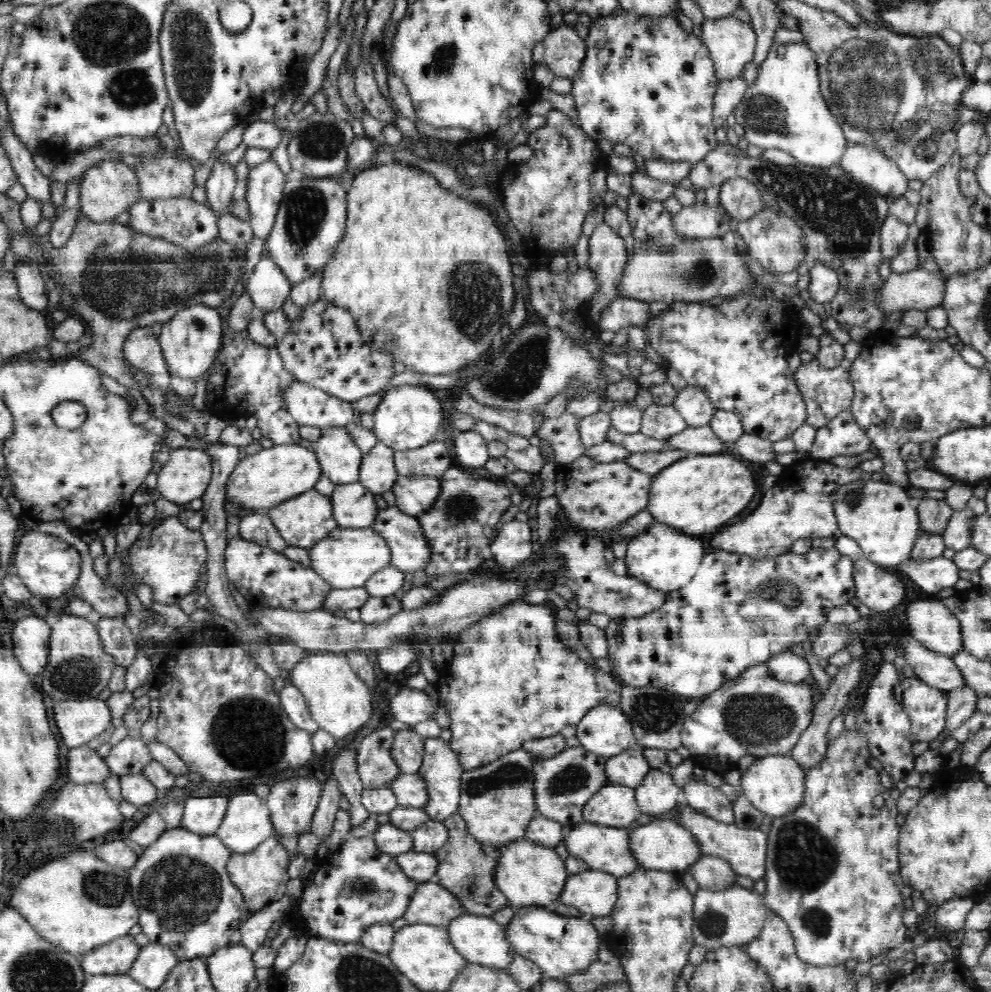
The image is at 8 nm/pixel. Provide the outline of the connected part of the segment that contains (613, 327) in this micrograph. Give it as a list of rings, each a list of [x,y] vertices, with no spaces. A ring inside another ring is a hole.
[[[625,297],[618,299],[611,304],[610,308],[607,308],[600,327],[604,331],[614,333],[628,330],[630,327],[641,327],[646,331],[654,316],[654,314],[648,313],[648,309],[652,306],[637,299]]]

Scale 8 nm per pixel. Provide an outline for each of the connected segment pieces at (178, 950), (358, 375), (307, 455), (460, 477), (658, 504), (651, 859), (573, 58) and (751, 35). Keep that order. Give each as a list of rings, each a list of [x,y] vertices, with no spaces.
[[[178,827],[175,829],[166,829],[150,846],[143,847],[142,854],[138,856],[138,860],[133,864],[130,870],[127,870],[128,877],[131,878],[131,892],[135,899],[135,903],[139,907],[139,924],[142,928],[142,932],[148,936],[150,943],[158,943],[169,946],[171,951],[175,953],[179,960],[188,960],[196,957],[206,958],[220,948],[230,945],[230,936],[238,929],[240,924],[240,918],[244,916],[246,912],[246,901],[244,896],[240,893],[240,890],[236,888],[234,882],[230,879],[227,872],[227,864],[230,856],[233,854],[228,847],[220,840],[217,834],[214,835],[199,835],[195,832]]]
[[[320,298],[314,304],[302,308],[301,312],[302,316],[298,320],[292,321],[290,332],[275,343],[288,372],[291,372],[298,382],[308,383],[309,386],[320,388],[331,396],[336,396],[336,399],[347,402],[360,400],[360,398],[372,396],[372,394],[381,394],[386,389],[396,374],[394,359],[389,358],[389,354],[372,350],[372,347],[362,343],[356,323],[348,310],[332,307],[324,298]]]
[[[280,444],[262,449],[258,454],[239,460],[228,477],[226,500],[234,506],[257,511],[267,511],[285,500],[314,489],[323,474],[315,449],[306,449],[299,444]]]
[[[452,466],[444,476],[441,477],[441,489],[436,504],[426,512],[420,513],[417,517],[422,525],[424,534],[427,534],[428,542],[431,542],[431,562],[424,572],[405,573],[405,581],[413,587],[428,586],[432,580],[438,580],[444,574],[462,574],[485,564],[487,558],[492,557],[490,550],[491,538],[494,534],[494,527],[508,507],[512,504],[510,496],[514,488],[510,484],[497,484],[493,480],[477,478],[456,466]]]
[[[728,452],[697,455],[688,454],[683,459],[674,462],[654,475],[654,482],[651,484],[651,494],[646,510],[652,514],[658,522],[673,530],[696,537],[696,534],[718,533],[720,526],[726,526],[728,520],[738,516],[750,500],[756,496],[756,482],[750,472],[750,468],[740,462],[740,458]]]
[[[656,820],[631,830],[630,848],[639,866],[647,870],[686,872],[703,854],[694,833],[680,822]]]
[[[561,24],[543,38],[544,59],[556,78],[574,79],[587,58],[587,44],[574,26]]]
[[[731,14],[723,19],[704,19],[701,24],[702,37],[713,59],[715,73],[719,81],[739,78],[744,67],[754,60],[757,36],[750,23],[740,21]]]

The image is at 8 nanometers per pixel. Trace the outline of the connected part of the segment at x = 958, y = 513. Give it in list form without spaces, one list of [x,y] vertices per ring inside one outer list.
[[[968,508],[953,511],[943,534],[947,548],[964,551],[972,546],[975,516],[974,512]]]

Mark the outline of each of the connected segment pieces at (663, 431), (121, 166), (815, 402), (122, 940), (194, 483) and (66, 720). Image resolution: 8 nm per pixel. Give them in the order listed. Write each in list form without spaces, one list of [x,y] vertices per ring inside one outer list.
[[[653,403],[641,416],[642,434],[667,439],[688,428],[684,417],[673,406],[660,406]]]
[[[118,159],[102,160],[83,172],[80,179],[80,201],[78,207],[85,217],[97,223],[110,223],[122,212],[126,212],[142,200],[138,175],[134,169]]]
[[[815,356],[811,362],[802,362],[795,371],[794,377],[804,396],[804,403],[807,406],[807,419],[805,420],[814,428],[822,428],[832,418],[836,418],[842,411],[848,411],[855,399],[855,389],[849,371],[843,367],[824,368]]]
[[[124,935],[79,956],[80,964],[87,976],[126,973],[141,950],[134,937]]]
[[[194,447],[171,450],[169,460],[157,473],[157,489],[161,497],[183,505],[204,496],[213,474],[208,453]]]
[[[90,697],[54,701],[54,722],[69,749],[84,747],[111,725],[113,714],[102,700]]]

